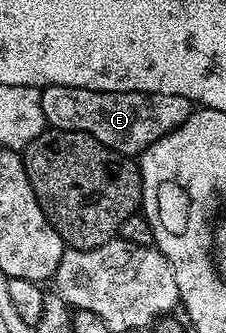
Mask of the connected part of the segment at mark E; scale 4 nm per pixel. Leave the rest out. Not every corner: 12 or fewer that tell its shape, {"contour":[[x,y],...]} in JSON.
{"contour":[[45,85],[42,115],[139,155],[193,113],[182,95]]}

